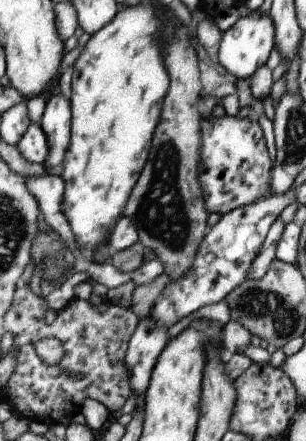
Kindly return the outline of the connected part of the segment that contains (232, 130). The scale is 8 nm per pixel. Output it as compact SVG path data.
M226 113L218 118L210 114L200 120L200 137L197 180L199 180L201 198L208 214L215 213L217 216L221 216L233 209L265 199L263 196L268 192L267 189L270 184L271 160L267 155L265 138L258 121L247 119L247 117L238 118L237 115L229 116Z

